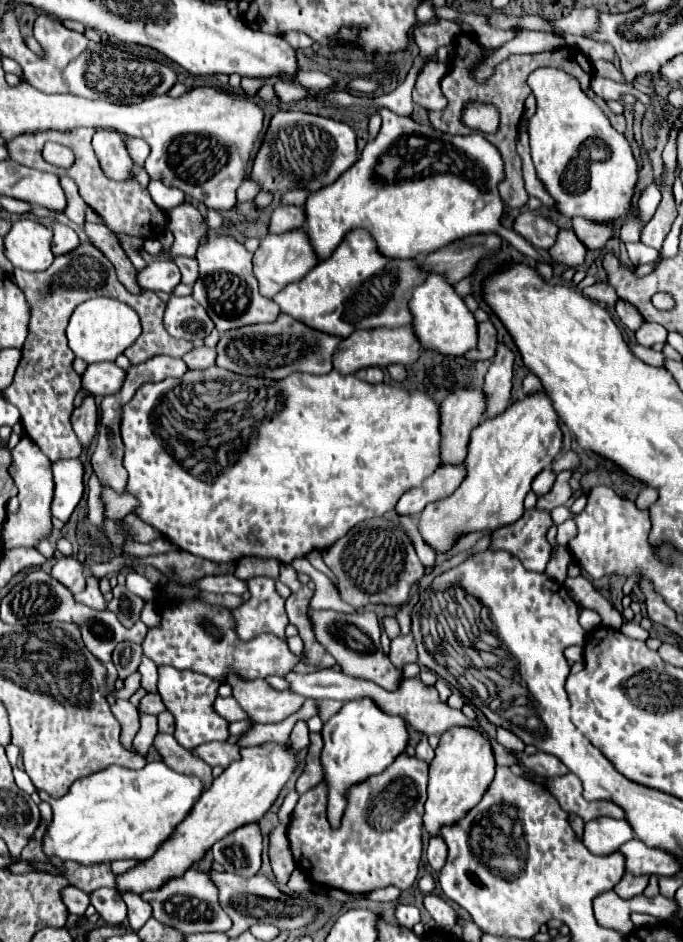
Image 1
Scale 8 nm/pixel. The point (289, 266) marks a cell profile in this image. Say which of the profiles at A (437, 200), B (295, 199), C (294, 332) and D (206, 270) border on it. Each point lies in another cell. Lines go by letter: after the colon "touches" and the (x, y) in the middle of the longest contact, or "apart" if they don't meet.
A: touches (311, 244)
B: apart
C: apart
D: touches (257, 280)

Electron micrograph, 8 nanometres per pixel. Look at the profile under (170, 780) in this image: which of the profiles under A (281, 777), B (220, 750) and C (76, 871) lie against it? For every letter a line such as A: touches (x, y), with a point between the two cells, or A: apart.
A: touches (175, 829)
B: apart
C: touches (79, 863)

